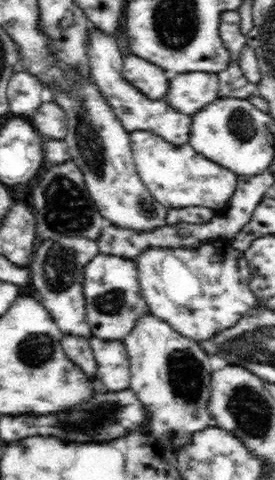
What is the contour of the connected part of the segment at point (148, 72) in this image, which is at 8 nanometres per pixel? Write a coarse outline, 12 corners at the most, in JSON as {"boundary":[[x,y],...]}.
{"boundary":[[134,54],[124,79],[152,100],[170,89],[168,71]]}

